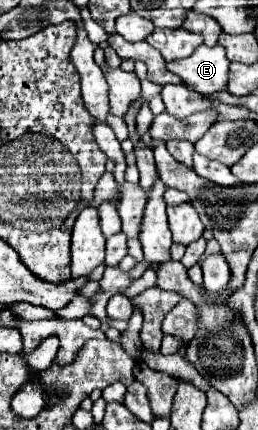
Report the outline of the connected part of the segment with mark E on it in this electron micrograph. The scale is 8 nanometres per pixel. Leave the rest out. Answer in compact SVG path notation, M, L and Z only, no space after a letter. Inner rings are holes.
M199 45L189 57L167 63L167 69L183 79L189 89L201 95L223 91L229 79L229 59L221 45Z

